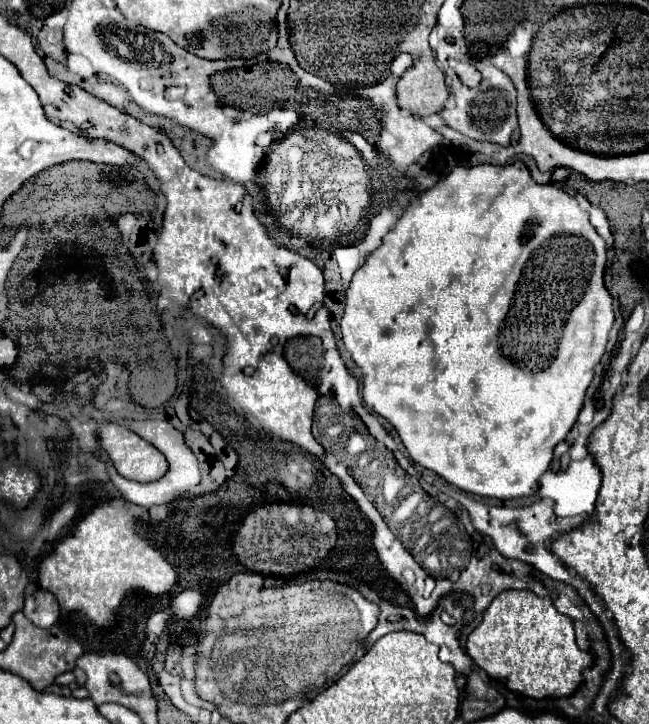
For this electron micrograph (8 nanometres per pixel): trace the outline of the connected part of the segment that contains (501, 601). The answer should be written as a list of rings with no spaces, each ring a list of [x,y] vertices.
[[[503,590],[487,608],[483,622],[469,634],[469,656],[473,662],[489,674],[489,678],[505,684],[507,690],[519,692],[527,698],[569,698],[583,684],[583,670],[593,668],[595,656],[589,650],[581,650],[575,642],[573,618],[561,614],[551,596],[537,596],[531,590]]]

